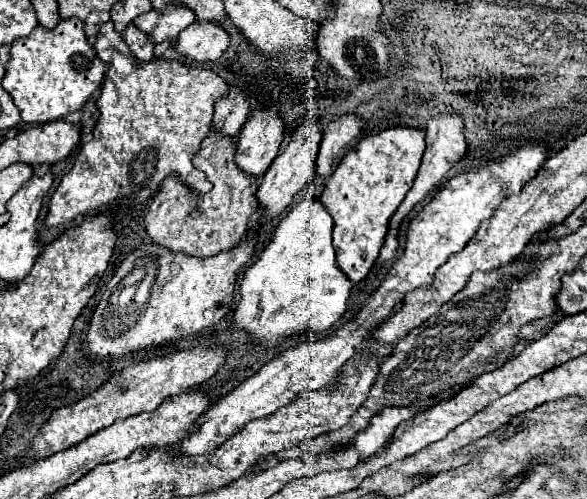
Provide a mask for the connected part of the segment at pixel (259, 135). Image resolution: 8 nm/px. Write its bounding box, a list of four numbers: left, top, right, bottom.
[236,110,284,178]

